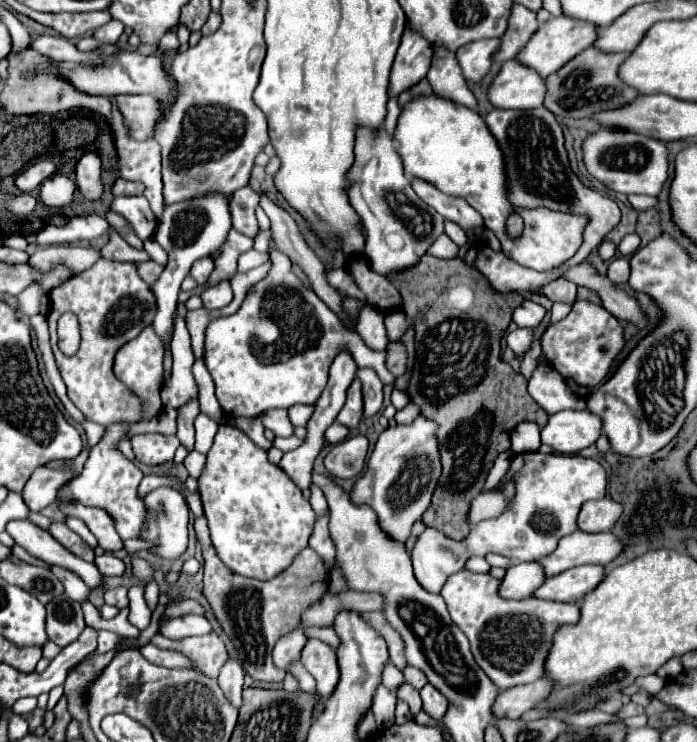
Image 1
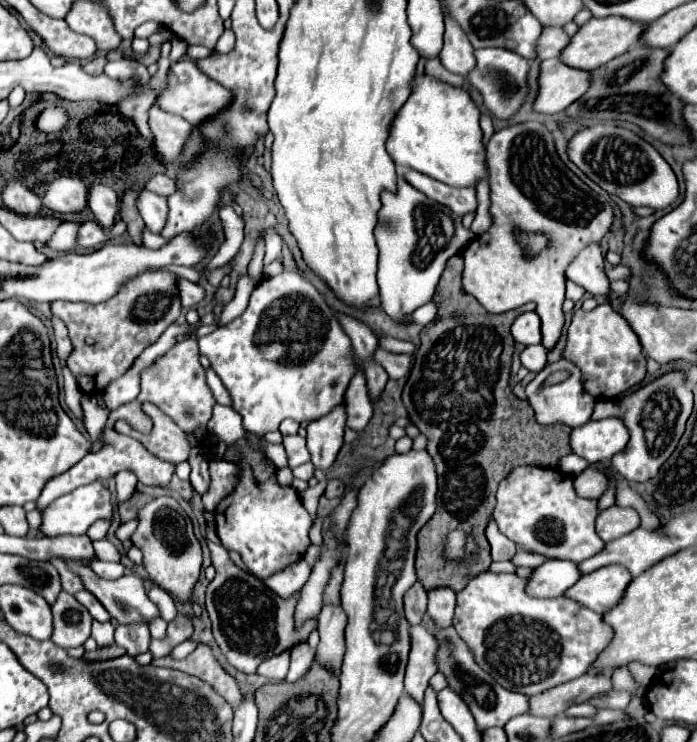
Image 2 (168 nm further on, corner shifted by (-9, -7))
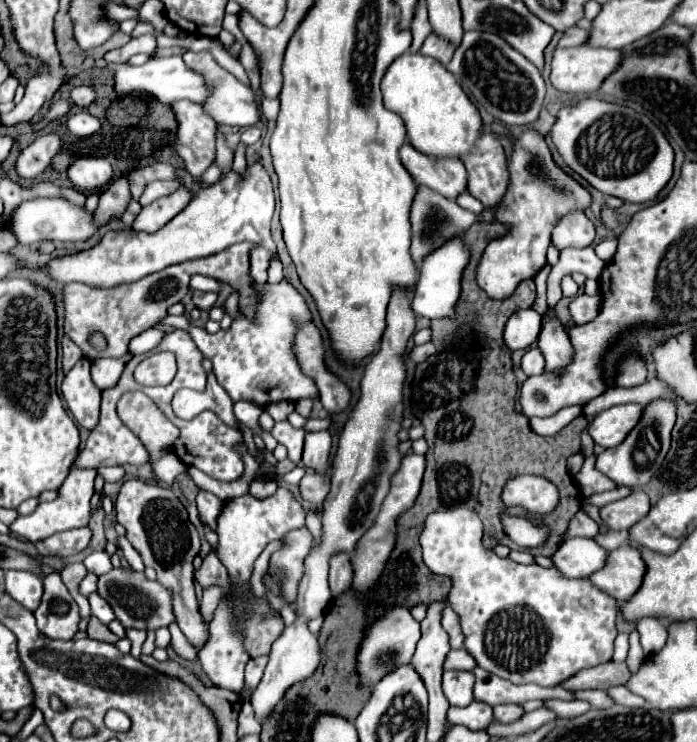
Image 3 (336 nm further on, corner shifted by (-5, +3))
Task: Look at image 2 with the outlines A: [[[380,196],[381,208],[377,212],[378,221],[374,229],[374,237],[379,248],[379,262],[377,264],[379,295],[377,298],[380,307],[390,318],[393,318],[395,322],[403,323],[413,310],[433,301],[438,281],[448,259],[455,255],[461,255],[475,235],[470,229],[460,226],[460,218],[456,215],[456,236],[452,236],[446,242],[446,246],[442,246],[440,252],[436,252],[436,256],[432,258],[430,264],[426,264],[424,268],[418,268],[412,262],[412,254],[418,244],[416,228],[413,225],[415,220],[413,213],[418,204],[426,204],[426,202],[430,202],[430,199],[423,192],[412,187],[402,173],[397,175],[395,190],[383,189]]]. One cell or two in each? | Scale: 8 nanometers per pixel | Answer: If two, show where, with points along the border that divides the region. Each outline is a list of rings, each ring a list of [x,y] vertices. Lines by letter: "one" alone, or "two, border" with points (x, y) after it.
A: one

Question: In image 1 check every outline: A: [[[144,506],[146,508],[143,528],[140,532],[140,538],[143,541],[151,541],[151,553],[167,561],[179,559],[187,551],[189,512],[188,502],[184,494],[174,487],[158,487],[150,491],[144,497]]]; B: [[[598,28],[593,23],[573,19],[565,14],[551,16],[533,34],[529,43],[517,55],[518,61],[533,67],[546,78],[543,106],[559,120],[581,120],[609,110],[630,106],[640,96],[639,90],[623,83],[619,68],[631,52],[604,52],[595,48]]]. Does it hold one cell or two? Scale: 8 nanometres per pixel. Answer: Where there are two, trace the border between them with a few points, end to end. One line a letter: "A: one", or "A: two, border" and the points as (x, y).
A: one
B: two, border (593, 46), (589, 46), (577, 54), (546, 78)

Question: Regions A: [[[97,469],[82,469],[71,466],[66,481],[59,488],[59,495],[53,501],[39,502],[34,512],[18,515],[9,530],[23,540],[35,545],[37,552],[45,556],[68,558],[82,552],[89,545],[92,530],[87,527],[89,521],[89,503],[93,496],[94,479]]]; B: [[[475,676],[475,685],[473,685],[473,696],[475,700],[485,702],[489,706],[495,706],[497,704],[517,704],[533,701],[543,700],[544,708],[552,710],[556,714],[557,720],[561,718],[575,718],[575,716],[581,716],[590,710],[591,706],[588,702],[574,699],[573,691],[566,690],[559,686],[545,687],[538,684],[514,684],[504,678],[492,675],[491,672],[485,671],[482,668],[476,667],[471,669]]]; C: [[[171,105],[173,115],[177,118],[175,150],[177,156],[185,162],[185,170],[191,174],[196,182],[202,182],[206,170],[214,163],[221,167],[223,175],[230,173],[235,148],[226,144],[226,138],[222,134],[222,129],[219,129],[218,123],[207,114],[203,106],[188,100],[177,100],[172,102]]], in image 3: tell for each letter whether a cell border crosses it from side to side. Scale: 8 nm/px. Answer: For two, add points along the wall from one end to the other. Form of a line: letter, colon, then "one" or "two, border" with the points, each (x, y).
A: two, border (86, 527), (71, 527), (58, 531), (41, 539), (35, 545)
B: two, border (573, 699), (545, 698), (543, 700)
C: two, border (218, 128), (216, 131), (215, 162)

